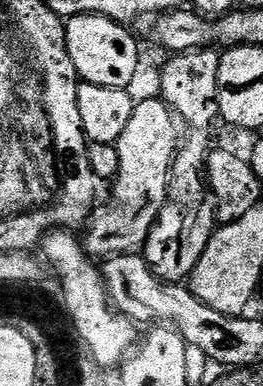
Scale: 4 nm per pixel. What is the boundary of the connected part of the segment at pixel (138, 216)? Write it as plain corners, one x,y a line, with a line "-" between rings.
139,99
135,103
132,119
116,145
118,175
112,181
114,189
110,192
110,201
99,203
90,213
84,228
86,236
81,237
82,249
87,256
111,258
122,253
133,253
145,245
170,190
170,171
180,147
177,126
176,117
165,100

